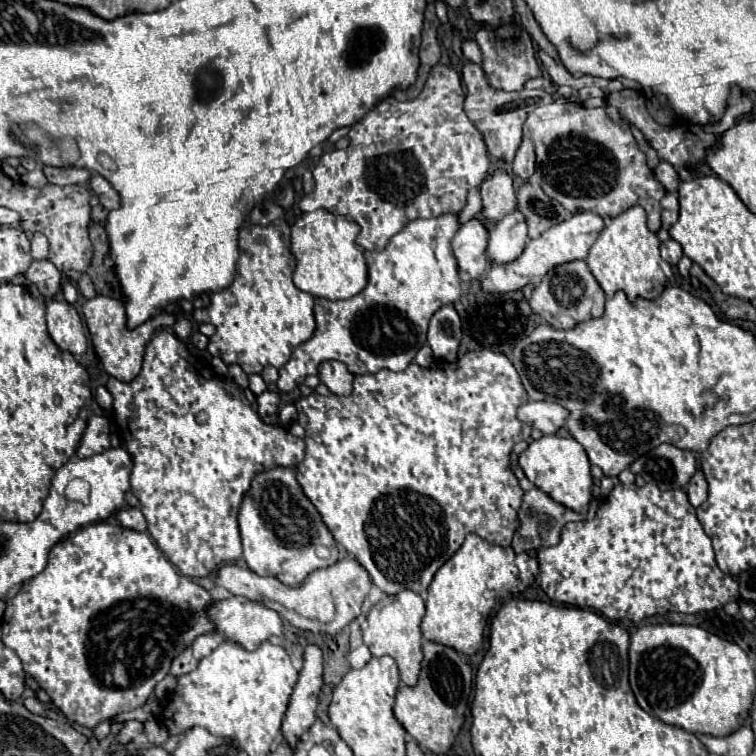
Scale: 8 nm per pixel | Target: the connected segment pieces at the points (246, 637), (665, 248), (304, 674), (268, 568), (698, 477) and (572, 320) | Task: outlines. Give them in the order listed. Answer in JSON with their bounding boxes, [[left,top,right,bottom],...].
[[205,596,283,650],[661,238,683,266],[283,646,323,750],[239,468,339,588],[687,468,707,508],[529,260,605,330]]

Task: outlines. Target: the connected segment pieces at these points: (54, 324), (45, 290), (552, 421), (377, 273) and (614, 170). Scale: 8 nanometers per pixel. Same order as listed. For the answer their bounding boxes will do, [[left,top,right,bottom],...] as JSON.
[[47,302,87,356],[27,260,61,298],[517,400,569,434],[279,212,461,390],[525,102,665,232]]

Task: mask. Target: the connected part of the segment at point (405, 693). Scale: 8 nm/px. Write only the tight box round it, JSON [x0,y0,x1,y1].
[395,642,473,754]

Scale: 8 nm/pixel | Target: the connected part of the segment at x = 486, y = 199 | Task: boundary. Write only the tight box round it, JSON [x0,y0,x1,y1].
[481,170,517,222]

